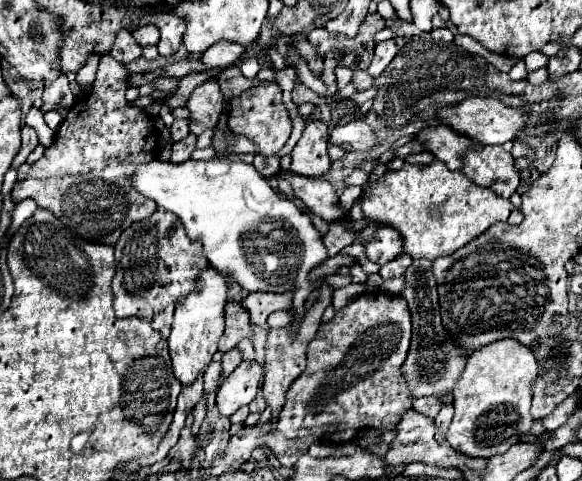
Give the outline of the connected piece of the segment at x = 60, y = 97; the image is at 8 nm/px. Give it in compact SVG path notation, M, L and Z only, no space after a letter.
M66 74L58 76L58 82L52 82L50 86L44 86L44 94L42 94L42 106L40 112L46 114L54 108L70 108L74 104L74 92L68 86L68 78Z

